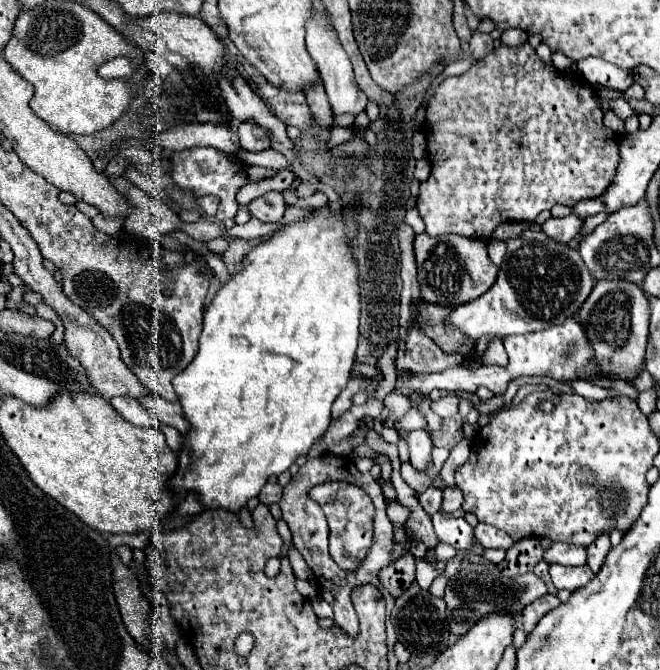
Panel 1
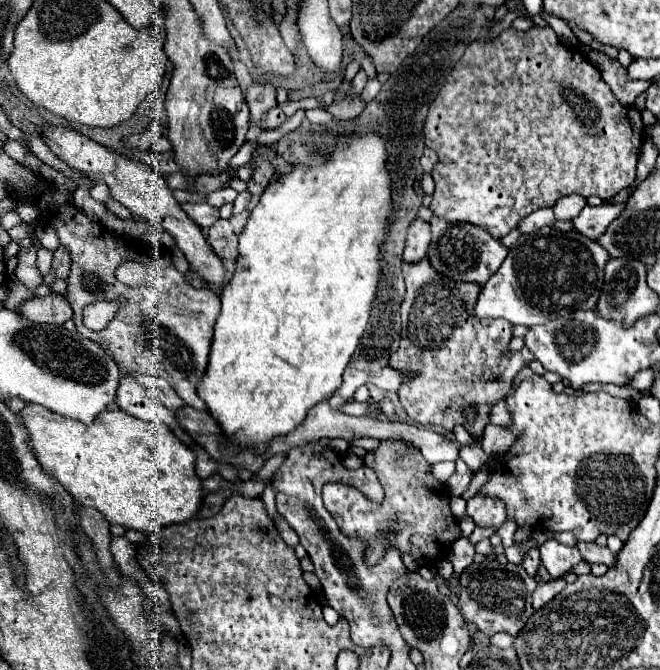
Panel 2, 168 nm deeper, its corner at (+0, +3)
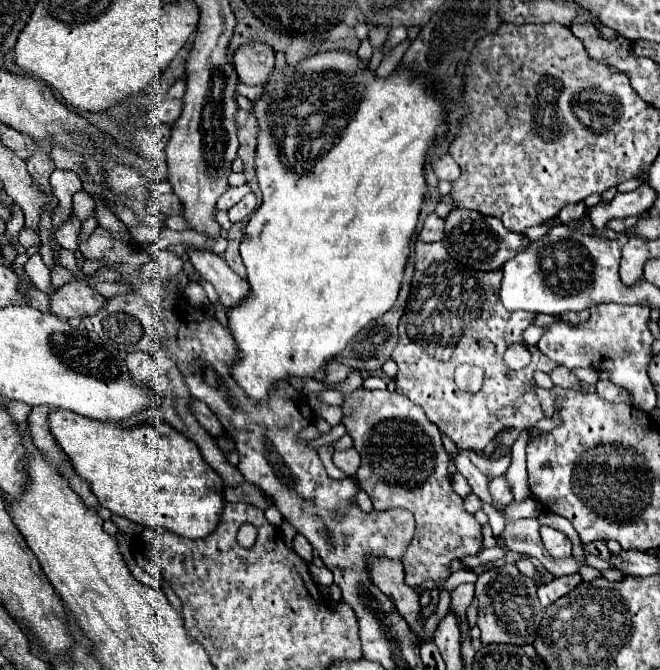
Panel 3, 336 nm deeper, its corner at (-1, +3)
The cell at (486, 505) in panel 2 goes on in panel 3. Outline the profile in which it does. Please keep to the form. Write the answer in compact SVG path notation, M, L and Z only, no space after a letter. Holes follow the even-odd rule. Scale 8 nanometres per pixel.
M497 476L489 482L489 492L491 492L491 498L495 504L501 504L501 506L507 506L513 502L513 494L511 494L511 488L507 484L507 480L503 476Z

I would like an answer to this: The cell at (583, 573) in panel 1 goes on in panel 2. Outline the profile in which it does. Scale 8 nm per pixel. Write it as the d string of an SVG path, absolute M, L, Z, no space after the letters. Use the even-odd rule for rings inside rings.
M554 538L546 540L540 546L540 558L542 558L542 564L546 566L546 570L554 578L560 578L564 572L570 572L578 562L582 562L578 548L566 546Z

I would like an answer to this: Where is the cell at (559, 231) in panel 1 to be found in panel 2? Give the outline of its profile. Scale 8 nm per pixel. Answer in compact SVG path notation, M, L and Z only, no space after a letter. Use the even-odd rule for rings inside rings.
M604 202L600 206L584 206L578 218L572 220L572 224L580 234L598 240L606 232L608 224L612 224L612 220L620 216L624 206L626 204L610 204L610 202Z

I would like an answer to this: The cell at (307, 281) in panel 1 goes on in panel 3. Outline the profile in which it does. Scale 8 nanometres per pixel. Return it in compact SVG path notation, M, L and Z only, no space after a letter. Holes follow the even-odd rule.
M321 52L309 60L299 62L297 66L287 66L283 74L273 72L265 90L265 96L255 102L253 110L261 128L255 164L263 202L247 222L241 242L241 258L247 268L249 294L245 296L245 300L241 300L241 304L227 310L229 332L233 334L233 340L237 344L237 358L229 368L229 374L245 390L245 394L259 404L269 400L269 394L277 390L279 382L289 382L291 378L313 378L323 382L327 378L325 366L347 348L347 344L359 334L361 328L365 328L371 320L383 316L395 304L399 284L403 280L403 268L409 258L409 238L417 226L417 216L423 204L425 154L435 140L445 136L447 130L443 122L443 102L427 94L425 84L421 84L419 78L413 78L409 70L395 70L389 78L375 78L375 72L367 70L357 54L349 52Z

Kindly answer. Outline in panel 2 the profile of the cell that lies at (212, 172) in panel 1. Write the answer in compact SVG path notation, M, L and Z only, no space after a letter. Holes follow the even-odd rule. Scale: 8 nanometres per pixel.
M182 204L182 210L200 226L200 228L210 228L220 216L218 210L212 208L210 204Z

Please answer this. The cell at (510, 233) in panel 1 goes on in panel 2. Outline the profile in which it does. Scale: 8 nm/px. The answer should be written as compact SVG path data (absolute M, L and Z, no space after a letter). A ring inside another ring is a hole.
M544 208L544 210L532 212L528 218L524 218L524 224L519 224L517 228L522 234L530 234L530 232L540 230L542 226L552 226L554 222L556 222L554 212L548 210L548 208Z

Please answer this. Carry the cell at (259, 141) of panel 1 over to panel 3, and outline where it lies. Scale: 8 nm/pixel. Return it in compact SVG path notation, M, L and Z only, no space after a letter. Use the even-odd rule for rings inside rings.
M247 44L233 58L239 80L247 86L265 86L275 66L275 54L267 44Z

